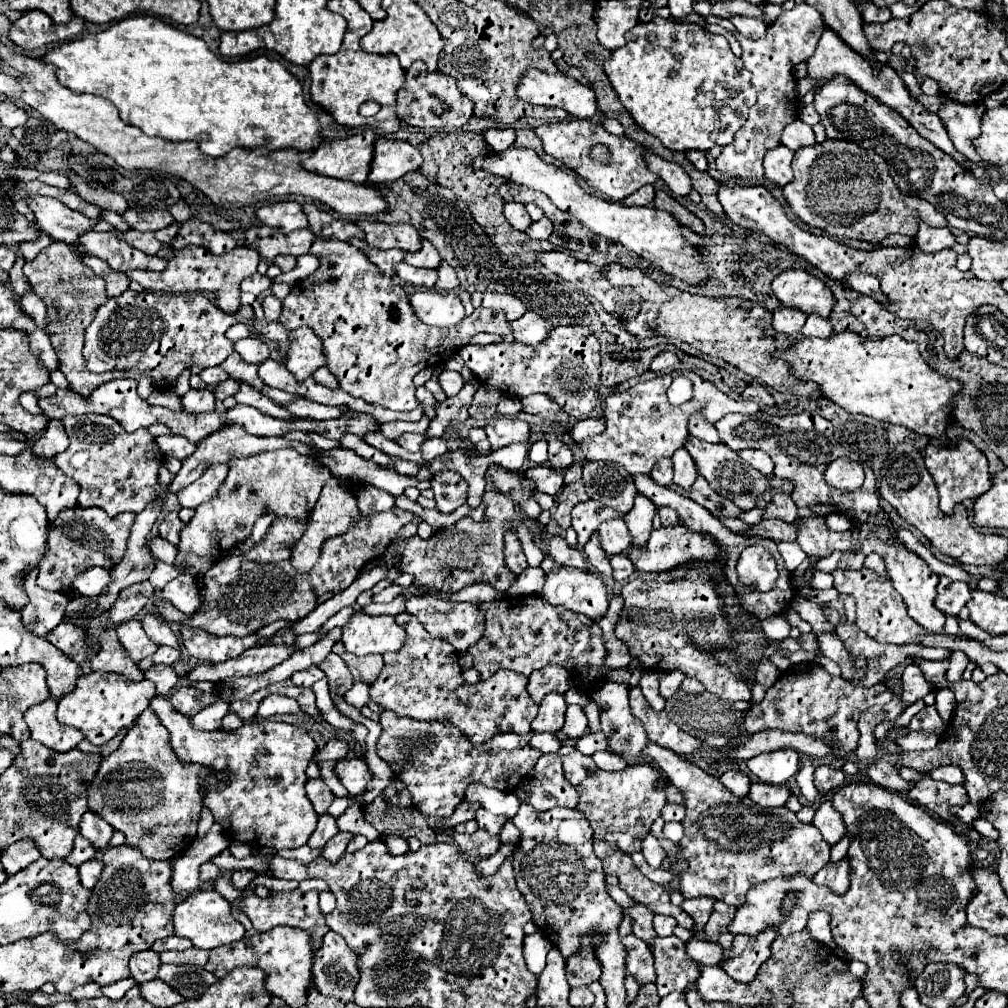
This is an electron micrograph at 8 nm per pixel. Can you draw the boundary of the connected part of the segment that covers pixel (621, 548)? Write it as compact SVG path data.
M610 519L604 521L596 533L600 535L600 547L606 551L606 555L620 555L630 547L630 533L626 531L624 519Z

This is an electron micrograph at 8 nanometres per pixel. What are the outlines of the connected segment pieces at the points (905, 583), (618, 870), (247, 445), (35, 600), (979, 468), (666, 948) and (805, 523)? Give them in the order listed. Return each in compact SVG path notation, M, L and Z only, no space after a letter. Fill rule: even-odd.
M870 535L862 547L860 547L863 553L878 553L882 555L884 563L886 563L886 569L888 569L888 575L894 583L894 589L904 597L904 603L908 605L908 615L918 623L922 625L926 631L930 633L944 633L944 613L938 611L934 607L934 597L936 597L936 585L938 585L938 575L930 571L930 567L926 565L926 561L922 557L918 557L916 553L908 551L900 541L882 541L878 539L876 535Z
M608 847L608 857L602 859L606 875L616 875L620 881L620 887L638 903L646 905L652 913L670 915L678 921L680 927L694 931L694 921L688 913L684 913L680 907L670 903L670 891L664 885L656 885L650 879L646 879L638 867L632 863L630 855L616 851L614 847ZM610 853L620 853L620 857L614 857Z
M222 427L222 431L216 431L214 435L208 435L206 439L202 439L202 443L198 443L194 455L186 457L182 463L182 469L178 471L178 475L174 477L174 481L168 487L168 493L178 493L184 487L188 487L190 483L194 483L204 471L206 467L214 465L214 463L228 463L234 457L250 457L256 453L264 453L264 451L276 451L282 449L286 443L284 437L266 437L266 439L258 439L256 435L250 435L246 431L242 431L240 427Z
M32 567L22 579L24 591L30 599L28 605L22 609L22 621L24 627L30 629L34 635L46 637L46 633L52 631L52 627L62 623L64 607L68 599L62 593L54 593L38 587L36 577L38 577L38 567Z
M962 439L956 449L942 449L942 447L928 445L926 453L924 453L924 461L926 461L930 475L936 481L936 487L938 487L938 493L940 493L940 509L942 509L944 515L950 515L956 503L976 501L992 485L986 455L966 439Z
M676 935L654 937L650 947L654 953L660 997L666 997L672 991L686 991L686 985L700 977L699 965L688 957L686 943L682 943Z
M812 515L812 517L798 517L794 521L798 527L796 533L796 543L806 551L806 555L818 555L818 557L828 557L834 551L852 551L852 531L836 533L826 527L826 517Z

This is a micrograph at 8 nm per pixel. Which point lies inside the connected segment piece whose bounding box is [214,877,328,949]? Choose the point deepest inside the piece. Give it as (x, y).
(293, 908)

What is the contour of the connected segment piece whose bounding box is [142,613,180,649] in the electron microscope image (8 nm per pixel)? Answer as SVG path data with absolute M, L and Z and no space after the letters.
M146 613L146 617L142 619L142 627L146 631L146 635L156 643L156 645L168 645L178 649L178 637L174 635L174 631L170 629L170 625L158 617L156 613Z

